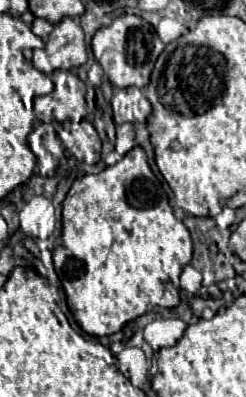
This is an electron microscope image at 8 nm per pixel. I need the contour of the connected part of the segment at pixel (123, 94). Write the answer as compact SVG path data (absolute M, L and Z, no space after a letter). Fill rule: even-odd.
M135 86L115 90L111 106L113 106L115 124L145 122L152 111L149 100Z

